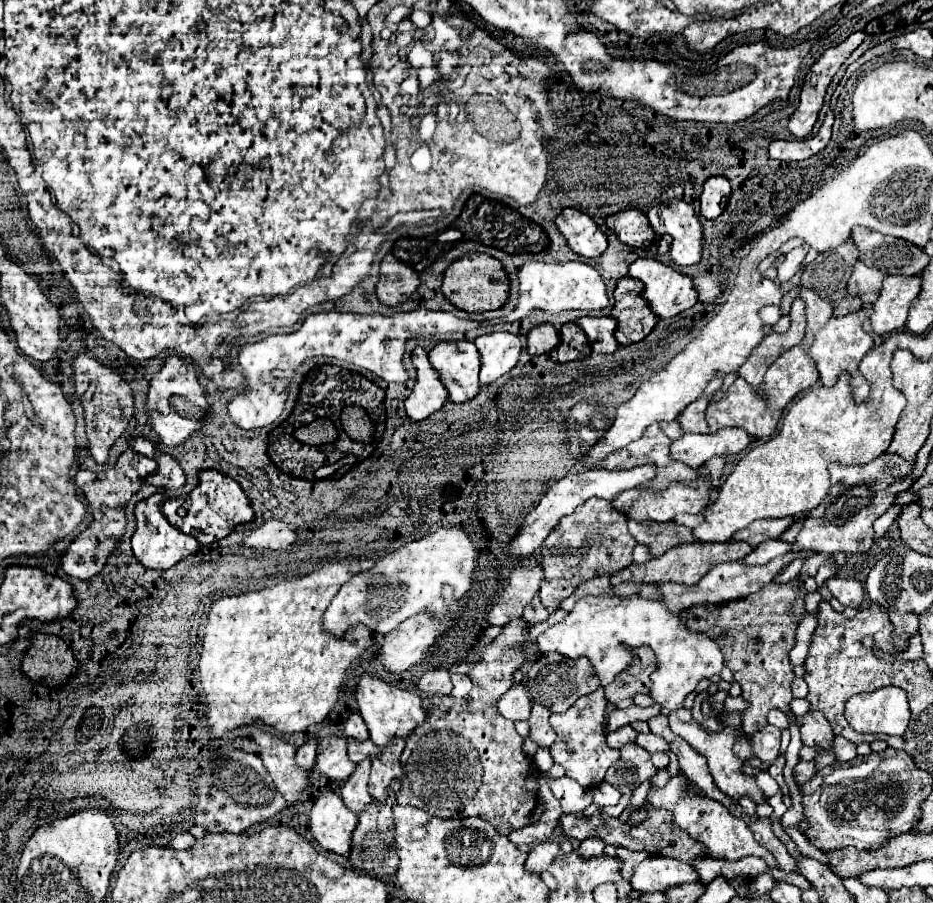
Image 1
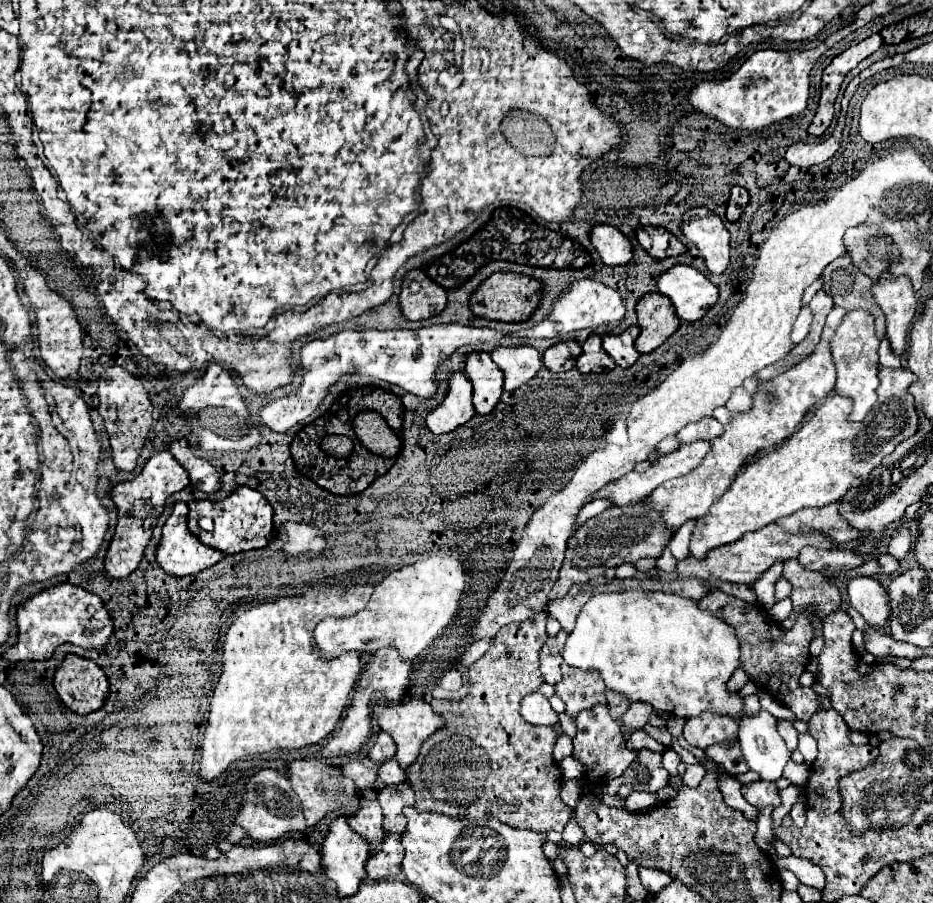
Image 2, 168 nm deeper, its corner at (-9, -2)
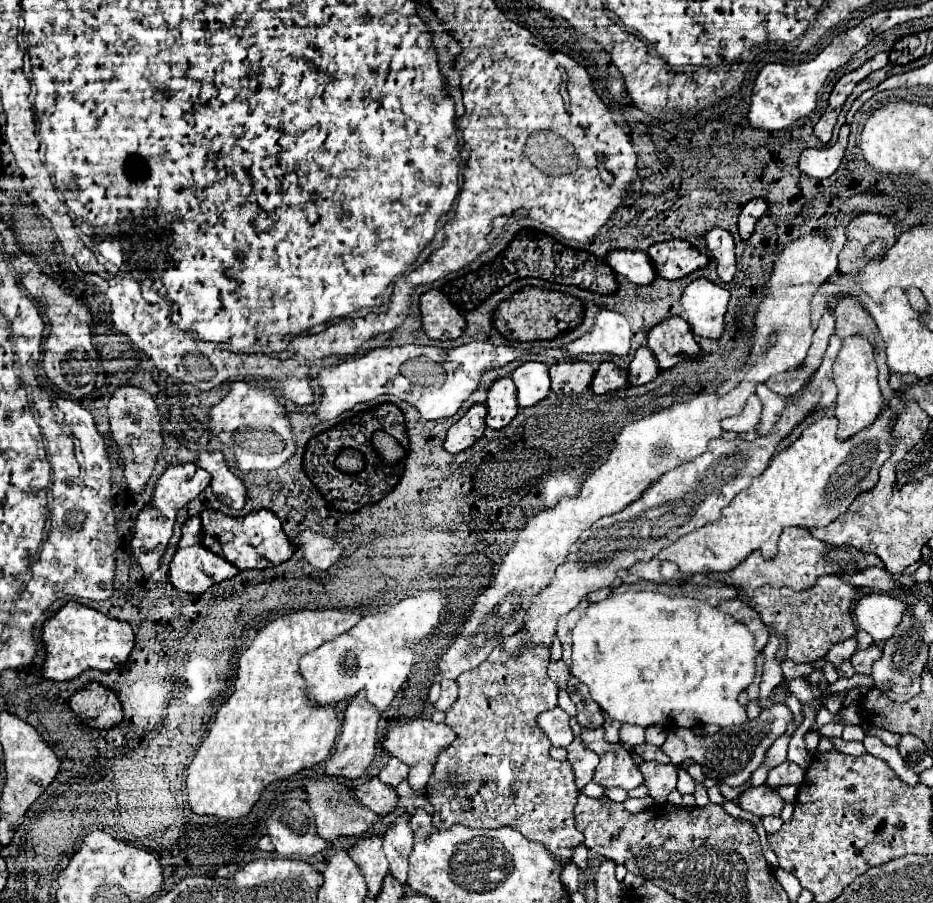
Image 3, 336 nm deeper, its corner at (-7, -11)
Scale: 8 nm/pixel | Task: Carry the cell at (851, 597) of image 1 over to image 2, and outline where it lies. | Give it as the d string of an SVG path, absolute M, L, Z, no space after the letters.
M854 577L848 583L848 599L854 609L872 625L884 627L890 617L888 591L872 577Z

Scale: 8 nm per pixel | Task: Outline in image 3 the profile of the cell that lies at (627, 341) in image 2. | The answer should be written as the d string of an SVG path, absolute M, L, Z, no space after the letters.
M640 346L628 364L628 382L632 386L640 386L654 380L658 372L660 370L658 362L654 360L654 354L646 346Z

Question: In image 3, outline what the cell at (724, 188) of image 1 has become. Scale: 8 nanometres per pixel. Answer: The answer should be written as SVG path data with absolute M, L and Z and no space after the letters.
M752 198L748 204L744 204L744 208L742 208L740 216L738 216L738 232L740 232L740 236L744 240L750 238L756 220L766 212L766 208L768 208L768 204L762 198Z

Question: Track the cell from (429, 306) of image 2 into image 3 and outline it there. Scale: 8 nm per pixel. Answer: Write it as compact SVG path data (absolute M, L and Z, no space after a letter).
M428 290L420 296L420 316L422 328L428 338L434 340L454 340L464 330L462 314L448 302L440 290Z

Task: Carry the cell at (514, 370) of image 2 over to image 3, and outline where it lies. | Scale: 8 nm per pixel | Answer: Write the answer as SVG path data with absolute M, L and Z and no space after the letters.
M522 362L512 372L512 380L516 384L518 406L532 406L548 396L550 378L544 362Z

